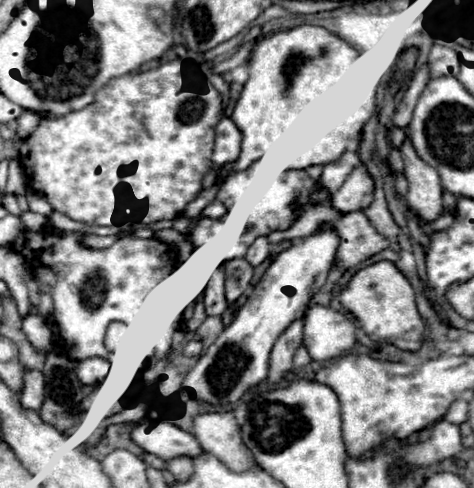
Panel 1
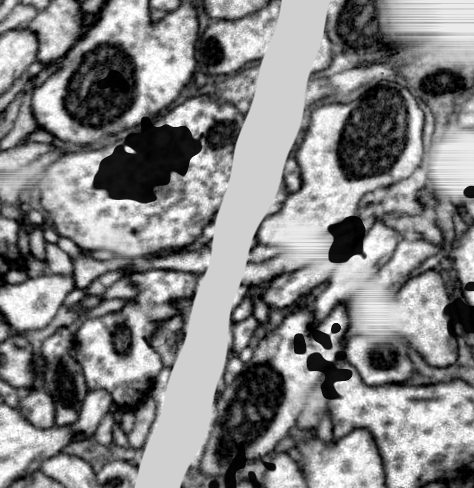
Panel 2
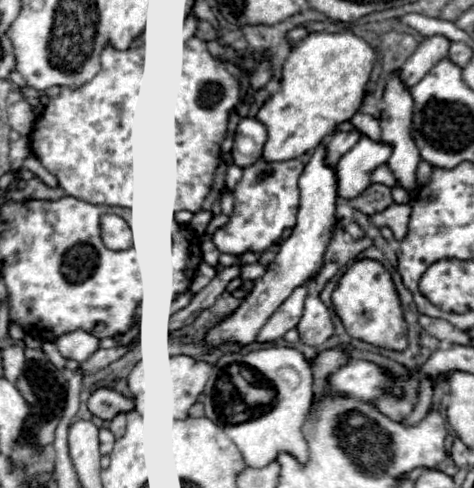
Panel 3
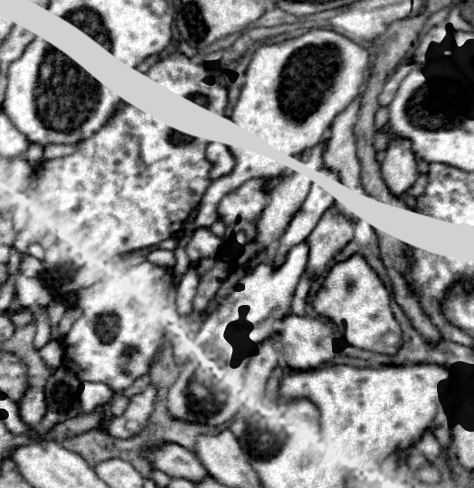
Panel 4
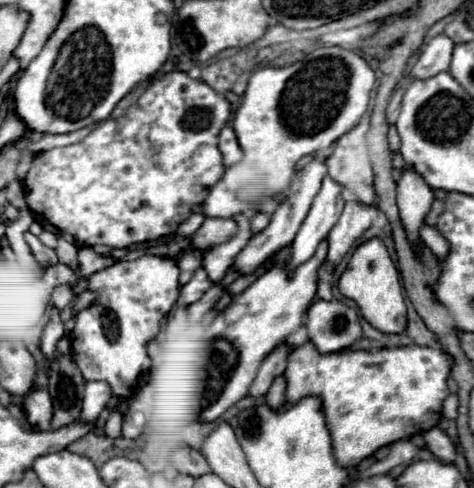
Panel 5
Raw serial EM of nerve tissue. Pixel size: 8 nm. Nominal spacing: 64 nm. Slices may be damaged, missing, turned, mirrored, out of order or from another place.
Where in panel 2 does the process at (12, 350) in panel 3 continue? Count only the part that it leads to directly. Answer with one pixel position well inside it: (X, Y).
(38, 408)

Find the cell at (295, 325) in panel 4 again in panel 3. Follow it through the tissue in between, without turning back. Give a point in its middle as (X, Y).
(315, 327)

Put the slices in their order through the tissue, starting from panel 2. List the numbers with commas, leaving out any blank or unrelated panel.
2, 5, 4, 1, 3

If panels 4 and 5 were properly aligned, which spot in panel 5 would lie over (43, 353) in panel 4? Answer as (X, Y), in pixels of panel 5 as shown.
(53, 346)

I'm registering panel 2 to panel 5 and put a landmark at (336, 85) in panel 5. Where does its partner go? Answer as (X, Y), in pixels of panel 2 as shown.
(395, 118)

